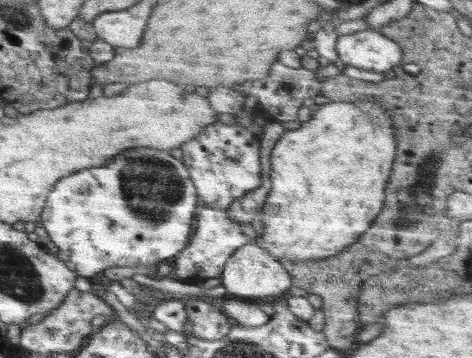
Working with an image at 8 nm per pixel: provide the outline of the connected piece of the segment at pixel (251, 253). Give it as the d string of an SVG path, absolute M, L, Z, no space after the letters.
M254 240L239 248L224 264L224 270L218 282L227 289L229 297L240 300L259 300L265 296L286 296L291 289L292 281L289 274L283 269L282 264L272 258Z

